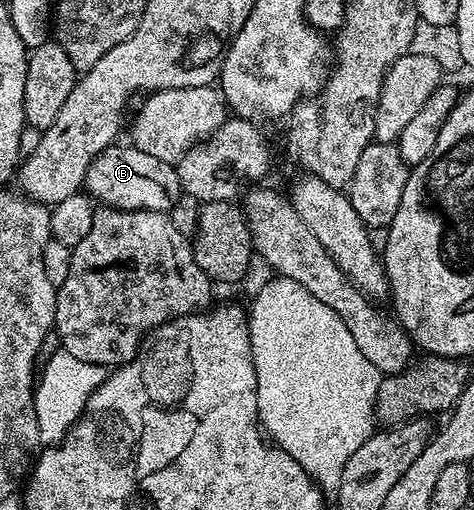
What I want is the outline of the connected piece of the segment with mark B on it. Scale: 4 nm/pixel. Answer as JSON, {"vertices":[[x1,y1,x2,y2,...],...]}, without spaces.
{"vertices":[[115,143,105,149,86,172,84,189,95,202,112,209,147,209,166,213,181,196,182,188,177,168,169,161,156,159,156,155,135,149,133,144]]}

